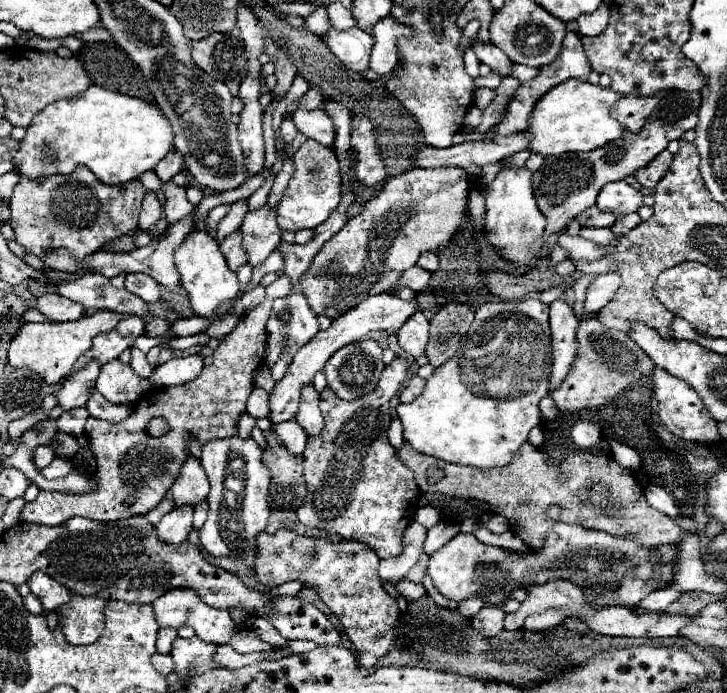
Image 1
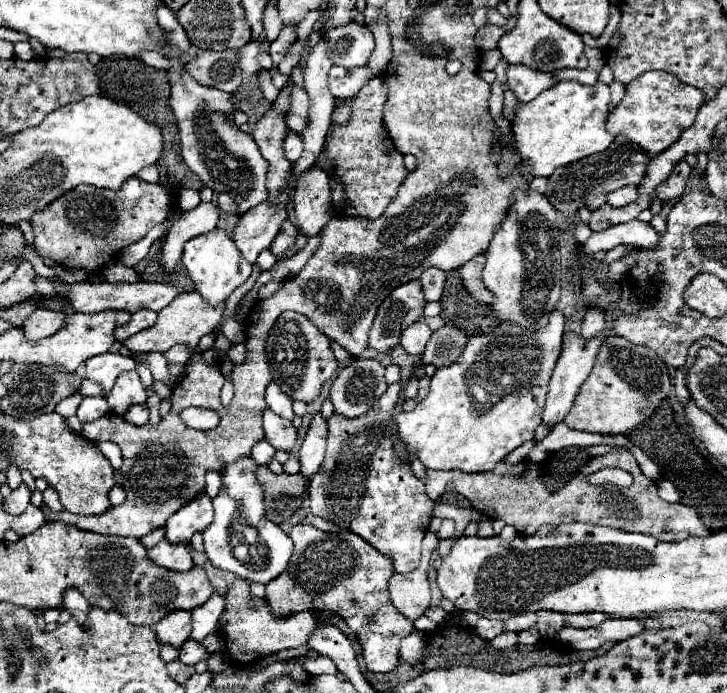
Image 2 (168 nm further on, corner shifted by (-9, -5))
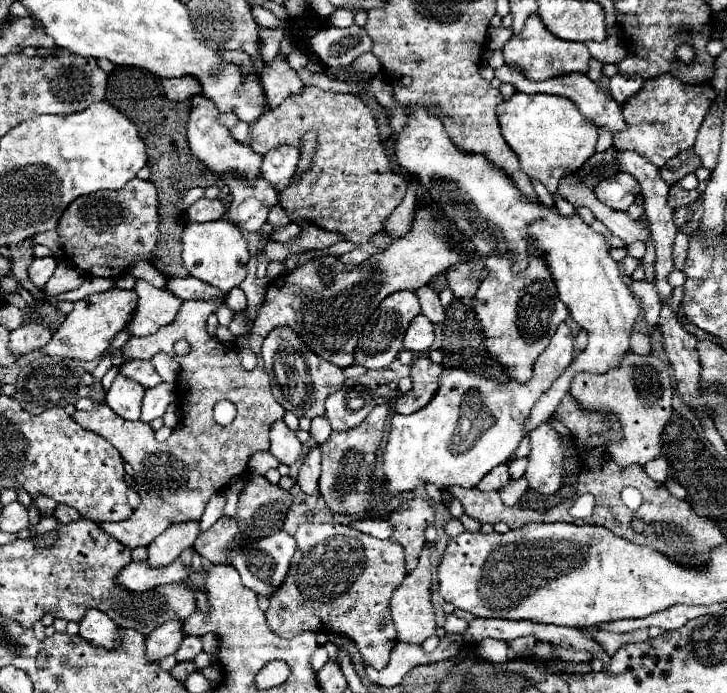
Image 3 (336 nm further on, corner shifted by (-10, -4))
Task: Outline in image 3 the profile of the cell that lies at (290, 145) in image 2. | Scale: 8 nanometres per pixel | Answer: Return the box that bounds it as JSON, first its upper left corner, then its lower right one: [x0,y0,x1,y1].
[261,145,299,189]

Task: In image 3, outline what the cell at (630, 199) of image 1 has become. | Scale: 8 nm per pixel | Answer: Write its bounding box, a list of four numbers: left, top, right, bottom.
[595,171,641,211]

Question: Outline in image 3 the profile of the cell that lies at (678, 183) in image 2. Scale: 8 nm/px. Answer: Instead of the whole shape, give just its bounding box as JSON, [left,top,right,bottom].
[669,185,699,209]

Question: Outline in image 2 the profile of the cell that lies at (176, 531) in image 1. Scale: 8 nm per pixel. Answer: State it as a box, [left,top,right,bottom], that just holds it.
[148,538,194,572]

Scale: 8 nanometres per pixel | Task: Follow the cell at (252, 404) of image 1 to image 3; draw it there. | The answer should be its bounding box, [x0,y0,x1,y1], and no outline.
[269,421,301,465]

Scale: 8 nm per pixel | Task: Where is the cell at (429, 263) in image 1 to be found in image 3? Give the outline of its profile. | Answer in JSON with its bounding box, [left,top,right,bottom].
[415,285,445,325]

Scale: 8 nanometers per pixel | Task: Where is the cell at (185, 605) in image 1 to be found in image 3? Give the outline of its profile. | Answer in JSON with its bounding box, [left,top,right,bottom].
[147,621,181,661]

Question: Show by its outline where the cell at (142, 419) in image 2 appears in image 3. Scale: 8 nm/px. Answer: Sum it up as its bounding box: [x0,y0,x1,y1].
[141,383,177,423]

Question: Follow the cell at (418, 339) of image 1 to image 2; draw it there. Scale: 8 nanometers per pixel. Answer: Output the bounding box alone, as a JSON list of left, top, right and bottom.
[400,320,432,354]

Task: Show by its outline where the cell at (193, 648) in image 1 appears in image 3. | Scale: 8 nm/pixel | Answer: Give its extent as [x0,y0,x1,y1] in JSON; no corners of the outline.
[175,635,201,661]

